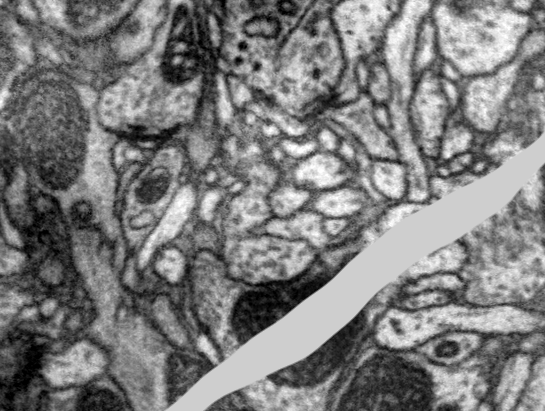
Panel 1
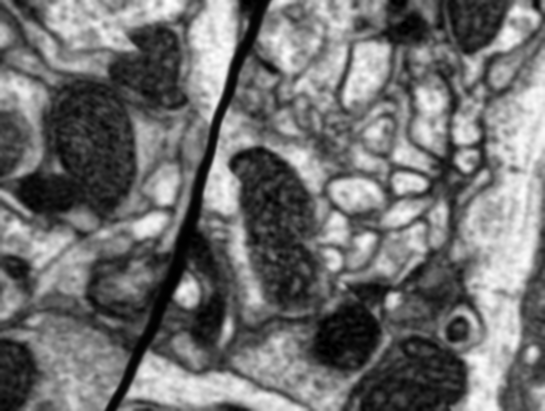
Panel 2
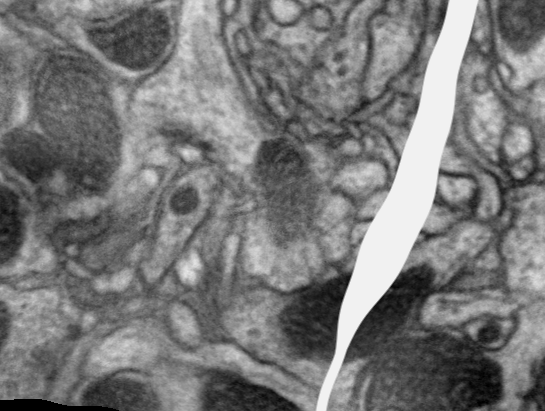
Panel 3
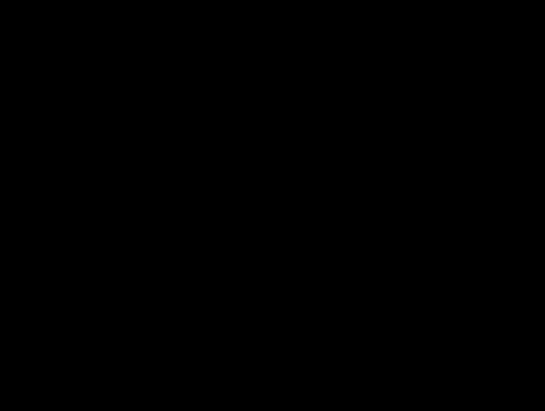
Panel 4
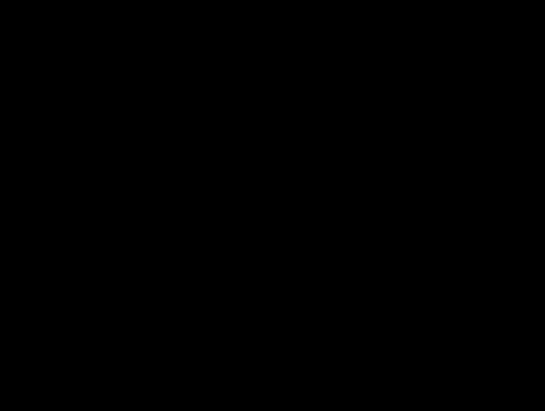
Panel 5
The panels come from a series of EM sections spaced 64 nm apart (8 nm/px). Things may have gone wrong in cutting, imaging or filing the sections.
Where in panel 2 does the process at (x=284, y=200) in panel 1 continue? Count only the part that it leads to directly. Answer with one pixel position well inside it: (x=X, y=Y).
(x=338, y=231)

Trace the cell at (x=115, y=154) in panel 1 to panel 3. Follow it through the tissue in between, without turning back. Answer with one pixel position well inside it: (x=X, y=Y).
(x=146, y=182)

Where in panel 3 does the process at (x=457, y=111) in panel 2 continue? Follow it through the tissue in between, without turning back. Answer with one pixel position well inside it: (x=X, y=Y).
(x=519, y=141)

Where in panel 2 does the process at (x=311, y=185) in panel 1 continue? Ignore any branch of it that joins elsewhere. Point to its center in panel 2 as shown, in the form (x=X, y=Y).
(x=355, y=196)

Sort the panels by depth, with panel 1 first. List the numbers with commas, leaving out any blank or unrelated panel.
1, 3, 2

